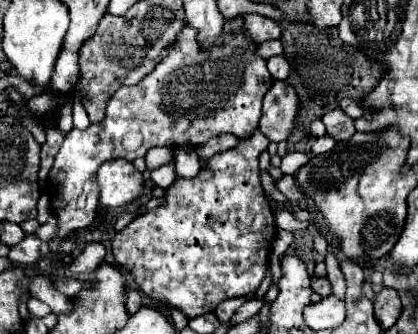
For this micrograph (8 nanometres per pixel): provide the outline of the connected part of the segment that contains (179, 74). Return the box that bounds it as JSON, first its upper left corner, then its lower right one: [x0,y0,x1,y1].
[49,16,273,258]

